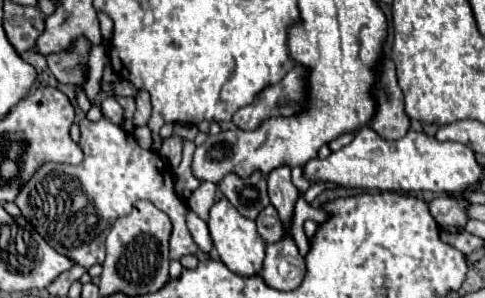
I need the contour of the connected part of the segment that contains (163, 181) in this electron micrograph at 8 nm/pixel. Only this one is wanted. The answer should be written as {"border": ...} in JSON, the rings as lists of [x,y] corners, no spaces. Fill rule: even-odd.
{"border":[[[82,121],[80,131],[80,147],[84,151],[84,161],[80,165],[42,165],[16,197],[16,205],[20,207],[22,215],[48,241],[48,245],[72,259],[74,263],[90,269],[92,265],[104,261],[104,241],[110,233],[112,223],[118,217],[128,215],[138,199],[146,199],[154,203],[158,209],[162,209],[172,221],[170,257],[174,261],[180,261],[180,257],[184,255],[196,255],[198,247],[192,241],[192,235],[186,227],[188,205],[184,205],[174,191],[174,177],[168,163],[156,151],[142,149],[130,133],[126,133],[114,123]],[[52,177],[72,179],[80,195],[78,199],[76,195],[72,197],[74,205],[66,201],[64,205],[56,205],[56,215],[52,215],[52,205],[40,205],[40,187]]]}

